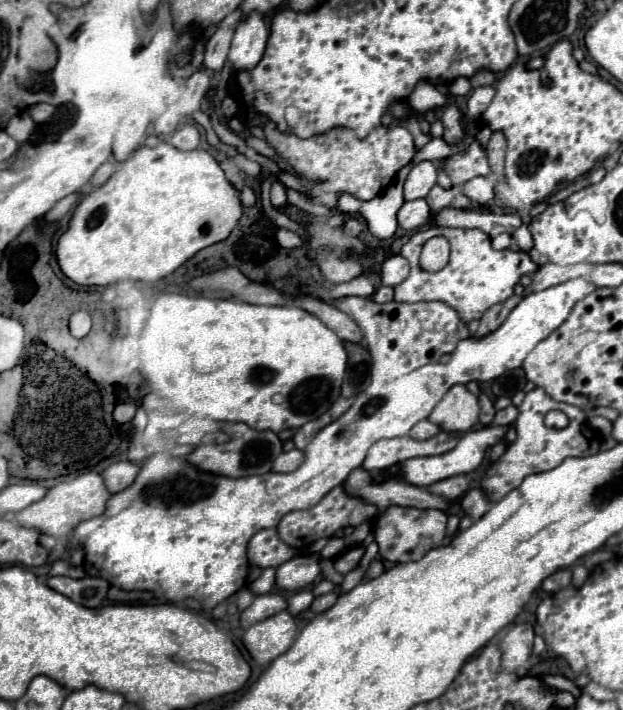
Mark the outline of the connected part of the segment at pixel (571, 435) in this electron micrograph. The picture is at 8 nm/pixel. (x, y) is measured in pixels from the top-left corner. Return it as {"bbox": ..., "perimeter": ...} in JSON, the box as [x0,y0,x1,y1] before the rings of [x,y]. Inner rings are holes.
{"bbox":[482,387,600,491],"perimeter":[[[540,387],[526,393],[526,397],[518,409],[520,409],[520,415],[514,423],[518,437],[514,443],[508,445],[504,455],[486,469],[484,479],[482,479],[482,489],[512,491],[512,489],[516,489],[516,485],[520,485],[520,481],[524,481],[524,477],[528,477],[528,473],[542,473],[542,471],[554,469],[556,465],[560,465],[560,461],[564,461],[564,457],[586,457],[586,455],[600,451],[600,433],[588,425],[588,413],[584,409],[568,405],[568,403],[552,401],[546,395],[546,391]],[[550,409],[564,411],[570,417],[570,425],[562,431],[548,429],[544,425],[544,415]]]}

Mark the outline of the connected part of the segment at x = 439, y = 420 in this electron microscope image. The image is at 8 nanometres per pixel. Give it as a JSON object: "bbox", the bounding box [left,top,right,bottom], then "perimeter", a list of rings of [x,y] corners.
{"bbox":[428,385,478,433],"perimeter":[[[454,385],[434,407],[428,419],[444,431],[464,433],[474,427],[474,423],[478,421],[478,413],[478,397],[472,395],[464,385]]]}

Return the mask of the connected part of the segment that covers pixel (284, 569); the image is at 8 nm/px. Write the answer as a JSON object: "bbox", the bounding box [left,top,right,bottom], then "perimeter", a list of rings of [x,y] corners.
{"bbox":[276,555,320,592],"perimeter":[[[300,555],[294,557],[292,561],[286,561],[276,569],[276,585],[282,591],[294,592],[300,589],[308,588],[312,581],[318,577],[320,567],[314,561],[312,555]]]}

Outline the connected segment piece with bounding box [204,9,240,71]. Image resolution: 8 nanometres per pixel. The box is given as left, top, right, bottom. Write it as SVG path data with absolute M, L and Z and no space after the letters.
M236 9L234 13L230 13L216 29L216 33L210 37L210 41L206 43L204 49L204 67L210 71L222 71L226 57L228 57L228 49L230 49L230 41L234 35L234 27L240 19L240 9Z

